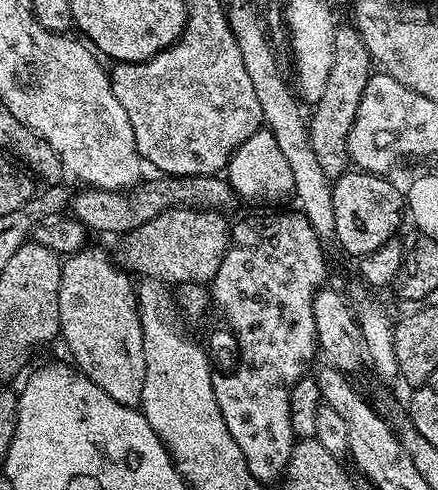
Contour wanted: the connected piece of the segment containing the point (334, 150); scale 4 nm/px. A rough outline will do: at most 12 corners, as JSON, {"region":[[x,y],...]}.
{"region":[[354,23],[332,31],[324,93],[308,140],[327,176],[347,142],[373,61]]}

